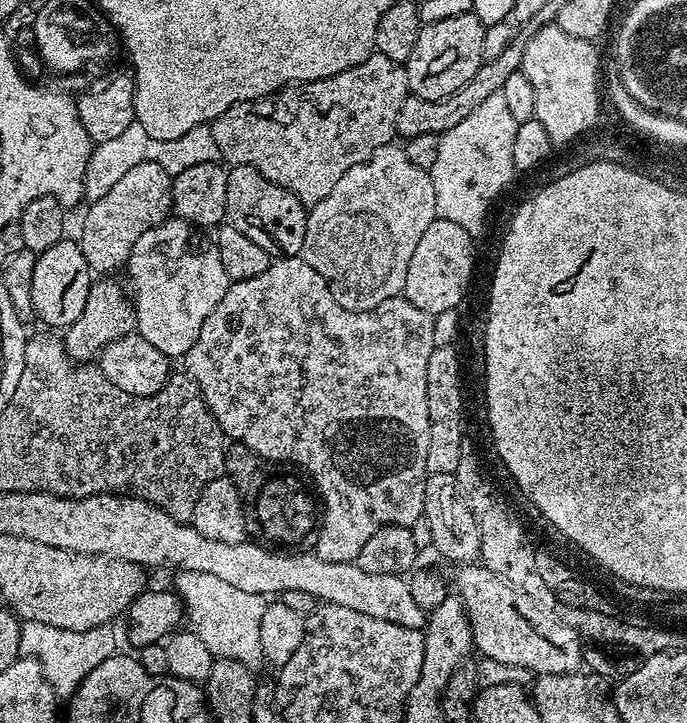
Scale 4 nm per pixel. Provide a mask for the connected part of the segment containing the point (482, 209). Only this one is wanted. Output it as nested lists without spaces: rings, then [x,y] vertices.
[[[500,92],[490,94],[458,126],[446,130],[439,137],[436,157],[430,163],[434,182],[436,215],[446,222],[462,226],[473,238],[480,238],[488,224],[492,203],[504,192],[516,172],[514,166],[514,134],[516,120],[506,106]]]

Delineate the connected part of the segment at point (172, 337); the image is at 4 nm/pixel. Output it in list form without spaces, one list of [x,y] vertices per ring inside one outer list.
[[[169,218],[138,238],[126,265],[126,272],[132,275],[135,331],[169,358],[182,358],[190,346],[194,346],[202,322],[206,322],[214,306],[222,302],[222,294],[226,294],[230,283],[216,247],[204,248],[204,256],[200,256],[200,252],[192,252],[192,244],[188,244],[192,235],[193,225]]]

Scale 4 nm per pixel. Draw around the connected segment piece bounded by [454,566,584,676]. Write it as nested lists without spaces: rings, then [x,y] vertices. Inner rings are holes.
[[[460,566],[456,572],[455,595],[460,597],[470,622],[475,651],[483,658],[494,658],[494,662],[506,662],[509,666],[522,666],[529,674],[570,674],[581,671],[584,662],[584,644],[580,633],[572,629],[563,619],[551,616],[545,605],[531,600],[514,586],[499,580],[483,566]]]

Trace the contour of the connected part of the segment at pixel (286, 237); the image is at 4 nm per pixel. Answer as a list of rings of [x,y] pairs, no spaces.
[[[237,164],[228,168],[226,220],[273,258],[300,256],[303,253],[308,221],[306,206],[296,193],[270,182],[270,178],[258,174],[254,166]]]

